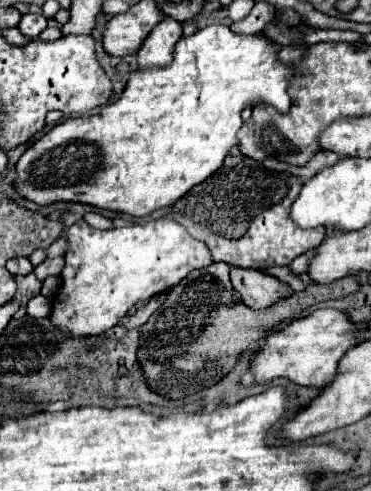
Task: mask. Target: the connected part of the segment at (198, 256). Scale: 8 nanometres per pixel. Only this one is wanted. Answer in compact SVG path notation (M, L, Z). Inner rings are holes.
M159 218L145 224L97 230L85 220L65 230L69 248L61 272L61 288L53 298L51 322L73 336L103 334L123 320L127 310L137 302L167 292L195 268L213 264L205 242L193 238L185 226L171 218Z

